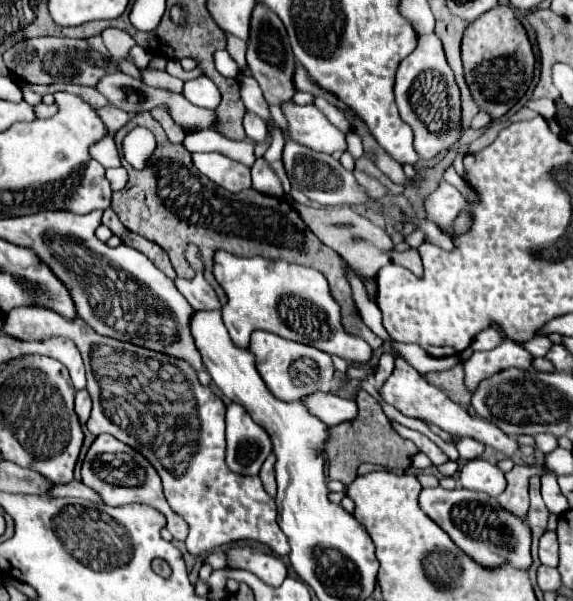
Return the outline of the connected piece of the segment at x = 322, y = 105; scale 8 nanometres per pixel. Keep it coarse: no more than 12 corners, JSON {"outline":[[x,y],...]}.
{"outline":[[324,98],[316,106],[344,134],[352,130],[348,118]]}

